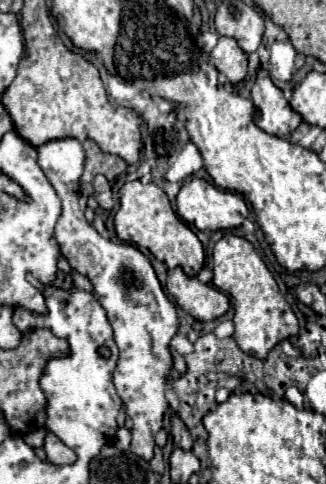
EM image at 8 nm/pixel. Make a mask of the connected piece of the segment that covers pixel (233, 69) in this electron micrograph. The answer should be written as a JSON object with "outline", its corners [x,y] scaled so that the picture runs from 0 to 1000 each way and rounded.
{"outline":[[[675,74],[663,99],[644,107],[644,128],[656,140],[687,153],[712,174],[730,174],[755,157],[761,140],[761,116],[755,107],[724,91],[724,83],[699,74]]]}

